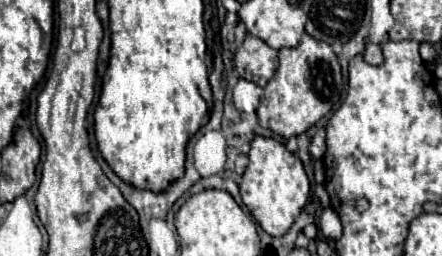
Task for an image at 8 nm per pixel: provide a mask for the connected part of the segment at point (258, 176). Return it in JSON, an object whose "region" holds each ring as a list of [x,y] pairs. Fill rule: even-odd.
{"region":[[[254,137],[248,151],[248,167],[242,175],[240,195],[250,215],[260,223],[260,227],[272,237],[282,237],[286,229],[294,223],[302,207],[310,199],[310,181],[304,173],[302,161],[296,153],[290,153],[284,143],[272,137]]]}

